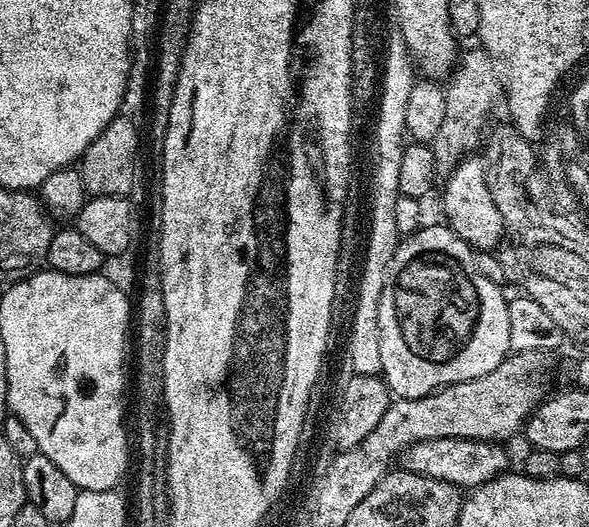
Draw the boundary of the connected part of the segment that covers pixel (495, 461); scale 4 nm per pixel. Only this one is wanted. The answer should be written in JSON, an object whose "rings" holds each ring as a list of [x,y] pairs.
{"rings":[[[440,437],[436,441],[416,441],[408,449],[398,454],[397,466],[429,479],[439,479],[459,489],[482,487],[496,476],[503,474],[510,463],[505,446],[489,443],[483,439],[453,439]]]}

